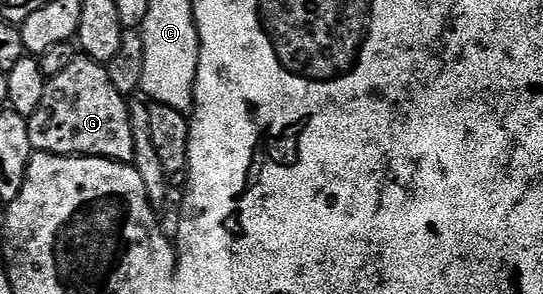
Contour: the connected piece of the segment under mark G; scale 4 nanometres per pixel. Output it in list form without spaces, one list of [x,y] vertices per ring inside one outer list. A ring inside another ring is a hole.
[[[84,55],[78,56],[77,61],[59,75],[46,80],[43,103],[39,103],[35,115],[28,118],[28,123],[31,143],[38,153],[58,153],[64,157],[106,157],[112,161],[132,162],[135,143],[129,101],[115,89],[108,68],[102,62],[90,61]]]

